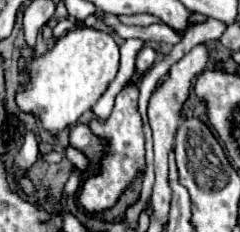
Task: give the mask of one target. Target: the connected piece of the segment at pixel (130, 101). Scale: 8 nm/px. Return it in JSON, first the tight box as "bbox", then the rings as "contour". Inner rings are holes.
{"bbox":[78,83,144,213],"contour":[[[132,83],[126,85],[126,89],[122,89],[116,97],[112,115],[104,123],[93,118],[88,126],[98,137],[106,139],[108,155],[100,161],[100,171],[84,179],[78,203],[88,213],[100,213],[102,209],[108,209],[118,201],[120,193],[126,189],[126,185],[132,181],[138,169],[144,171],[144,133],[142,133],[142,119],[138,113],[138,89]]]}

